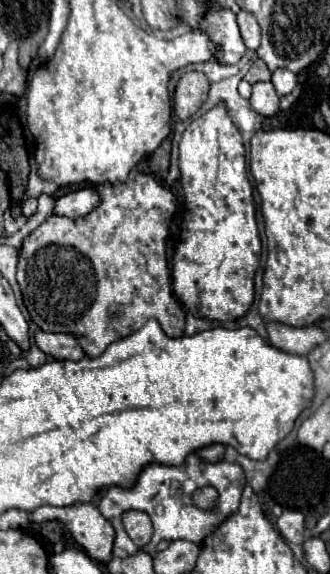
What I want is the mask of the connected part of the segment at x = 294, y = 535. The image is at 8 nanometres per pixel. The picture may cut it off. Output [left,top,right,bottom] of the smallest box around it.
[278,511,304,545]

